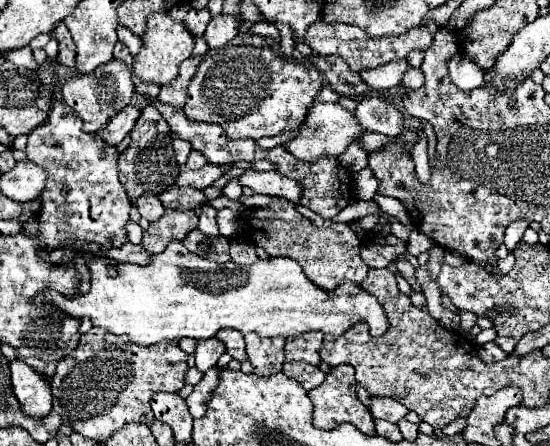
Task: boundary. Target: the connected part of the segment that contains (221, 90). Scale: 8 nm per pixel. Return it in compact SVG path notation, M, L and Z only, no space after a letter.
M228 44L222 50L210 52L198 66L194 78L188 86L186 98L186 116L188 120L204 120L224 128L230 138L262 138L276 136L286 130L298 128L312 108L312 98L322 88L322 74L312 64L298 64L274 52L268 46L250 46L250 44Z

